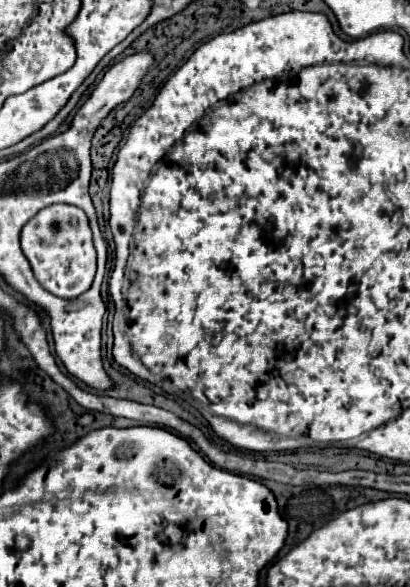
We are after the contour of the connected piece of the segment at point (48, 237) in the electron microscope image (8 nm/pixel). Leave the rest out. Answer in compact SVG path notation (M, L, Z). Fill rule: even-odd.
M49 205L41 209L21 231L21 249L29 259L29 265L49 293L73 299L87 291L95 277L95 249L91 241L91 229L87 215L75 205Z

